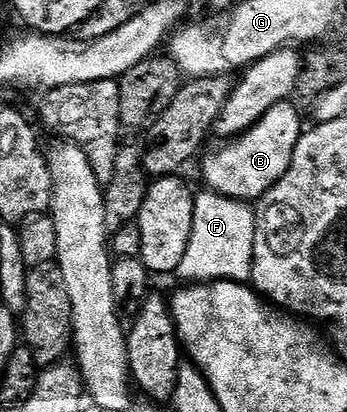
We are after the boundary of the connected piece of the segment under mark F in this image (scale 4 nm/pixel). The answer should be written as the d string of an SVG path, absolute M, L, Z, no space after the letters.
M210 192L202 193L195 194L189 248L185 248L185 256L181 256L178 277L183 277L182 281L187 284L216 280L246 283L251 277L255 211L248 203L239 202L235 198L226 198Z

